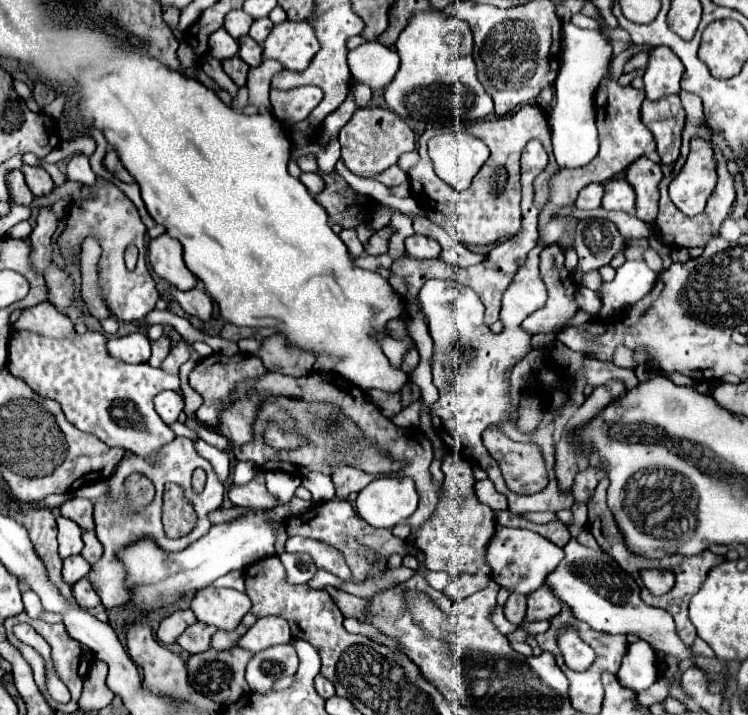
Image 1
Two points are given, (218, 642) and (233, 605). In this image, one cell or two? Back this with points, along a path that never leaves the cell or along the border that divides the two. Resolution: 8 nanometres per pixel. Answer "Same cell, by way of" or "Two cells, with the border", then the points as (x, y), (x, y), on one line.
Two cells, with the border (217, 630), (233, 631), (234, 629), (236, 629), (238, 625), (240, 625), (242, 619), (250, 612)

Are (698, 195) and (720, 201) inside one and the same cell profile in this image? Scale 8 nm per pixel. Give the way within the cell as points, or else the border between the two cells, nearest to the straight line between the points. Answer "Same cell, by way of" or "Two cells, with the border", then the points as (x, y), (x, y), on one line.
Two cells, with the border (674, 177), (668, 189), (672, 203), (684, 215), (695, 217), (704, 211), (708, 199), (716, 188), (718, 175)

